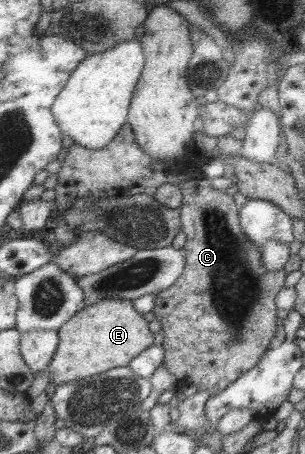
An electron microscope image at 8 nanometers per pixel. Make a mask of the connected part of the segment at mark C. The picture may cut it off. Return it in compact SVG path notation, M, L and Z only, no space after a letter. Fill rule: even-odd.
M208 180L183 182L181 186L178 186L181 190L181 206L179 206L179 219L180 219L180 231L185 234L186 239L183 245L185 253L181 276L177 278L173 285L170 285L166 290L159 292L154 296L153 307L150 310L154 314L154 319L161 325L160 331L163 333L162 347L164 350L164 360L162 363L165 368L175 375L178 380L178 387L182 388L185 385L193 384L198 390L206 390L209 396L219 394L229 383L232 383L242 372L248 371L255 366L255 363L263 356L264 351L272 346L274 341L274 334L276 328L275 323L275 311L276 306L274 303L277 292L284 287L284 280L286 273L281 270L275 272L267 272L261 264L260 247L253 244L248 238L246 238L238 222L238 206L235 206L232 196L226 194L225 191L213 190L209 186Z

